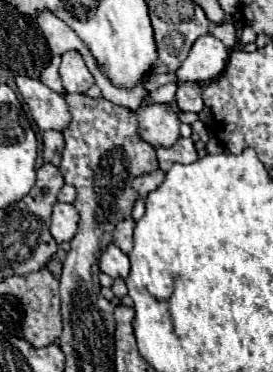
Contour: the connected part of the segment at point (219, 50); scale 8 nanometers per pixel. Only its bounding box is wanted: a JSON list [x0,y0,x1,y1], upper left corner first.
[177,35,229,83]

